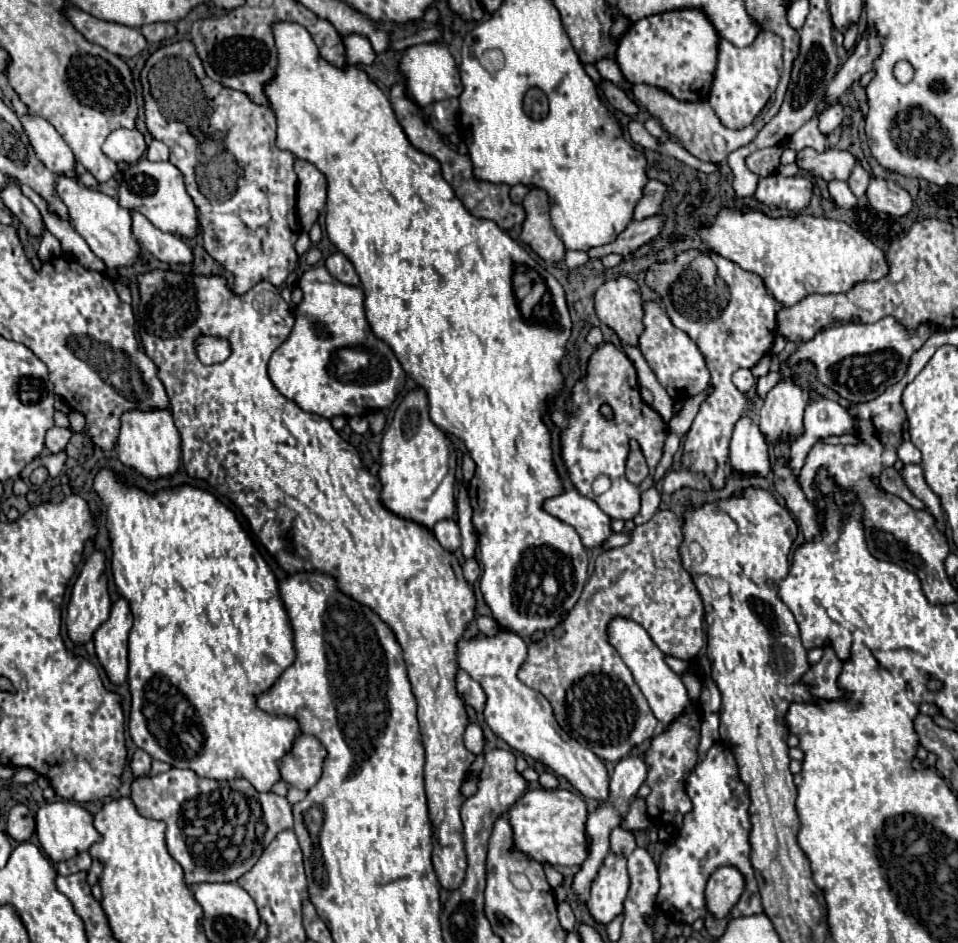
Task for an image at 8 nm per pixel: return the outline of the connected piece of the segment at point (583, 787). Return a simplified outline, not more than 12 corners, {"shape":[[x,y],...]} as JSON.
{"shape":[[460,639],[458,667],[486,693],[484,721],[584,797],[608,773],[518,677],[526,641]]}

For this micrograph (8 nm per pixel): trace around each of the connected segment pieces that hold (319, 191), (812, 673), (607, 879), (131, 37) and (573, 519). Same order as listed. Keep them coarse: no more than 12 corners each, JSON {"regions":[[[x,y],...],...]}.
{"regions":[[[296,159],[298,219],[310,231],[326,203],[326,177]],[[830,645],[802,683],[814,697],[838,699],[836,687],[842,661]],[[610,853],[586,903],[598,923],[622,913],[630,877]],[[78,7],[68,21],[90,41],[120,57],[146,49],[140,29],[100,21]],[[576,489],[542,509],[574,527],[586,549],[612,535],[610,517]]]}

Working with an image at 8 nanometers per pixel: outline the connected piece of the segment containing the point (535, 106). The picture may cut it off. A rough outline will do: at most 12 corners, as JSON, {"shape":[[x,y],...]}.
{"shape":[[532,87],[524,97],[530,119],[548,113],[548,99],[542,89]]}

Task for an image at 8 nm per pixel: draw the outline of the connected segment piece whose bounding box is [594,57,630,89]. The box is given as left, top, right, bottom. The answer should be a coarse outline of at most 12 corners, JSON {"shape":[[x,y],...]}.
{"shape":[[614,59],[596,61],[598,73],[622,89],[630,83],[622,77]]}

